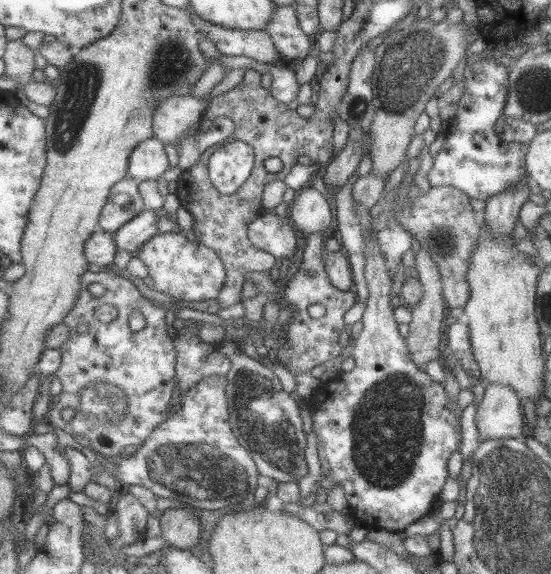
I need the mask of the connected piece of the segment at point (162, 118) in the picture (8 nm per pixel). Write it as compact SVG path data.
M212 94L202 98L190 95L162 99L154 115L155 137L176 145L180 135L204 118L204 112L210 106L210 96Z

